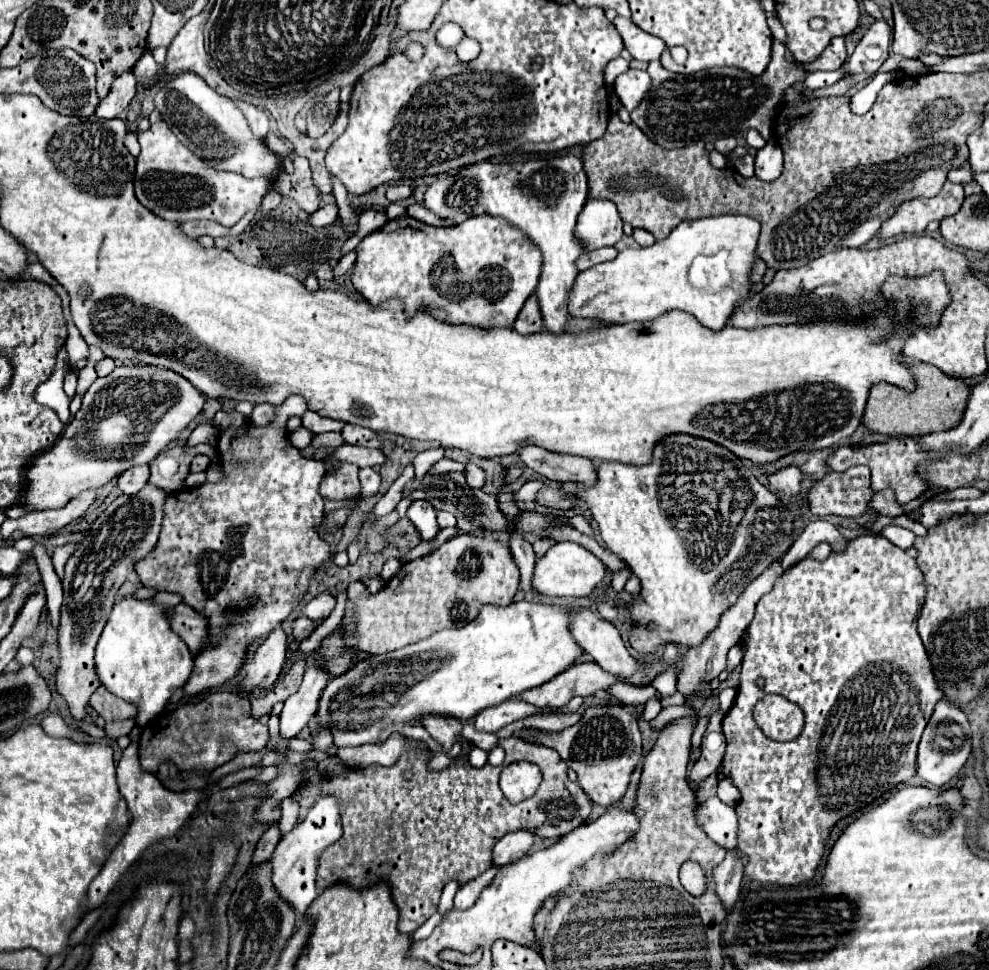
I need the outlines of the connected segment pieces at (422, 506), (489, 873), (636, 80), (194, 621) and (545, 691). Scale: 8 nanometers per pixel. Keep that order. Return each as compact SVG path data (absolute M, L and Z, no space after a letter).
M426 500L412 502L406 516L408 516L408 520L412 520L422 542L432 542L436 538L436 534L440 532L440 526L436 522L436 510Z
M490 868L490 870L486 870L482 876L470 880L466 886L462 886L462 888L456 892L454 908L460 908L460 910L470 908L470 906L478 900L482 888L486 888L486 882L490 882L490 880L496 876L496 872L498 872L498 868Z
M630 68L614 80L614 92L626 110L634 110L644 98L650 86L650 76L646 70Z
M178 604L172 608L172 628L182 636L182 640L188 644L192 654L200 652L204 648L204 632L206 632L206 620L198 616L198 612L188 604Z
M596 662L572 664L550 682L536 686L516 696L536 708L562 708L574 696L592 696L596 690L606 690L610 684L622 682L622 678L604 672Z

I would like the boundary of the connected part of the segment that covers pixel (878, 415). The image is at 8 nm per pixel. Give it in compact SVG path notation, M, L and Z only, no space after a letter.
M912 364L910 368L918 380L918 388L914 392L906 392L886 382L876 384L870 390L862 424L870 432L878 432L884 436L924 436L956 428L966 410L970 386L964 384L960 378L952 378L930 364Z

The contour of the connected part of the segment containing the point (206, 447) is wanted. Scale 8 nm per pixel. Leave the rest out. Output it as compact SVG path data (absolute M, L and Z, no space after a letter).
M198 444L194 448L188 448L188 446L170 448L168 452L162 452L160 458L150 462L150 472L152 472L150 482L168 492L174 492L186 480L190 472L190 462L194 456L204 454L212 458L216 453L216 447L210 444Z

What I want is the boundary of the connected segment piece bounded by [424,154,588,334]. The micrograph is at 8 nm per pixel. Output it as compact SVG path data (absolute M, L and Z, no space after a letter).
M564 154L564 156L554 156L554 158L538 158L538 160L528 160L528 162L504 162L504 164L492 164L486 160L480 164L464 166L462 176L460 174L442 174L426 190L424 206L452 222L464 222L470 216L478 216L478 214L486 212L492 216L502 216L510 224L524 230L540 246L542 256L544 256L542 276L540 276L538 288L536 288L540 310L544 316L544 328L552 334L562 334L562 332L566 332L566 320L570 318L570 314L566 310L568 294L570 294L570 288L578 276L574 262L584 252L574 240L574 226L576 226L576 218L578 218L582 206L586 204L586 198L588 198L588 180L582 170L582 162L580 162L580 158L576 158L572 154Z

